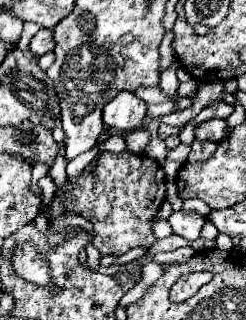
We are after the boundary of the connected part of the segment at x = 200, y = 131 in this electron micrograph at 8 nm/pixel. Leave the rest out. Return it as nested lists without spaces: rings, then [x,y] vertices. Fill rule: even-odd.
[[[207,120],[195,126],[195,138],[197,140],[209,140],[209,142],[219,142],[225,136],[225,120]]]

